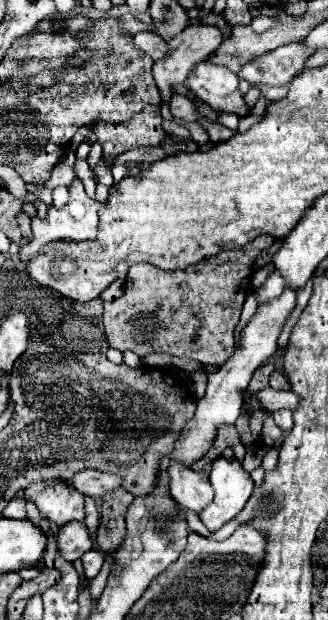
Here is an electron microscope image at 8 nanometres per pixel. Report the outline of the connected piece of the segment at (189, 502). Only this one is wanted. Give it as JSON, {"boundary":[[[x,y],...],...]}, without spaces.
{"boundary":[[[170,460],[168,464],[168,484],[170,496],[182,506],[192,512],[200,512],[212,500],[212,488],[204,474],[190,470],[178,460]]]}

